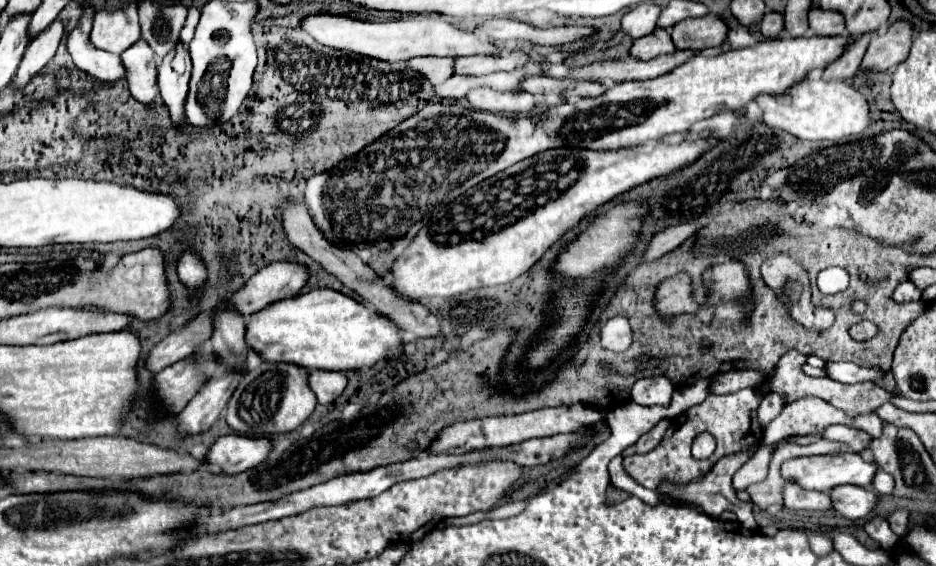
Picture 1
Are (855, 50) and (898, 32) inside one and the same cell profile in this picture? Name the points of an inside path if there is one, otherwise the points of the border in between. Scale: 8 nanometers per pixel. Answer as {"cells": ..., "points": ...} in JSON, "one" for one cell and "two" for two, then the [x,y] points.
{"cells":"two","points":[[861,70],[861,63],[864,59],[866,50],[868,49],[873,33]]}

